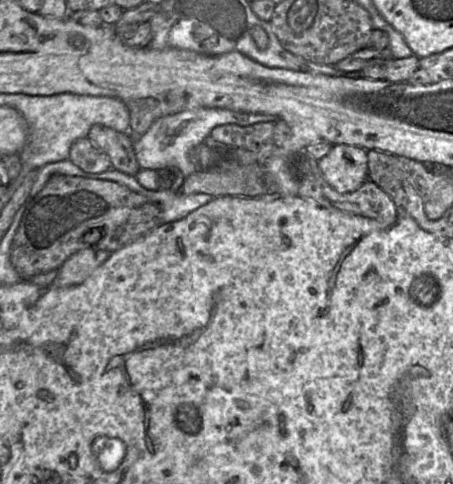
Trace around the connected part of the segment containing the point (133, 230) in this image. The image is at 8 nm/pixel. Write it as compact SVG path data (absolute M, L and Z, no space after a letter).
M53 175L27 204L10 247L11 264L18 281L31 282L37 276L57 270L72 254L83 249L113 253L157 227L159 207L145 196L113 181Z

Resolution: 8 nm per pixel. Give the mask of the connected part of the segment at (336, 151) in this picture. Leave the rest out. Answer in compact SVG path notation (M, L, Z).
M336 144L317 161L327 183L339 193L357 190L368 175L367 151L363 148Z

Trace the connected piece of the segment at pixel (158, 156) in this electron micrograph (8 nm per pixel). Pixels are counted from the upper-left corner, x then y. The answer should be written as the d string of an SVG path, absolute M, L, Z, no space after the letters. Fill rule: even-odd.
M198 108L160 117L152 122L140 139L133 142L133 149L141 169L157 170L166 166L175 166L184 179L198 168L192 160L192 151L205 142L213 128L223 124L249 126L258 122L275 122L276 116L261 113L237 112L222 108Z

